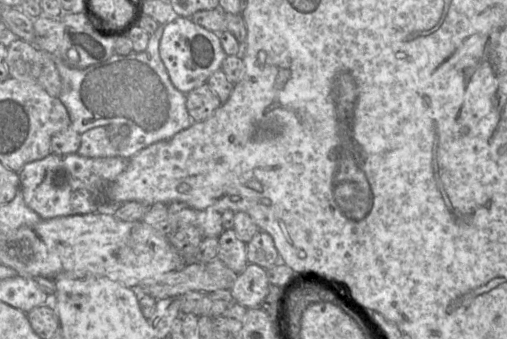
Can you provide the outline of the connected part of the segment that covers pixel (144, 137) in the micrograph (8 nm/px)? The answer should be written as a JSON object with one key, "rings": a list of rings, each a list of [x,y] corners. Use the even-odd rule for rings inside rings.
{"rings":[[[159,24],[156,31],[150,34],[147,48],[144,51],[133,51],[128,55],[114,53],[106,61],[85,69],[68,67],[60,57],[58,49],[57,58],[54,59],[62,81],[58,98],[69,113],[70,126],[81,135],[81,144],[77,152],[79,155],[89,158],[119,156],[130,159],[146,147],[159,141],[168,140],[192,125],[193,121],[186,107],[186,94],[172,84],[159,54],[159,44],[164,27],[165,24]],[[112,124],[126,124],[130,127],[130,135],[119,150],[112,147],[107,135],[106,126]]]}

